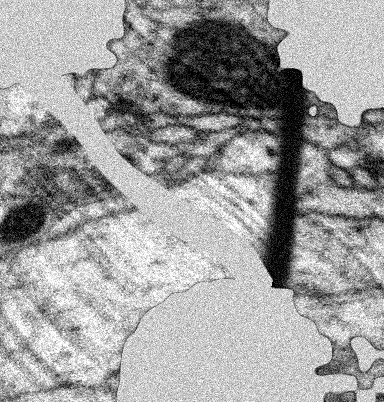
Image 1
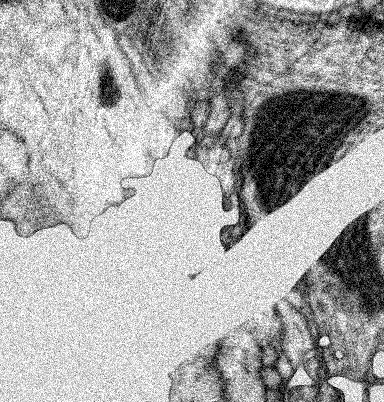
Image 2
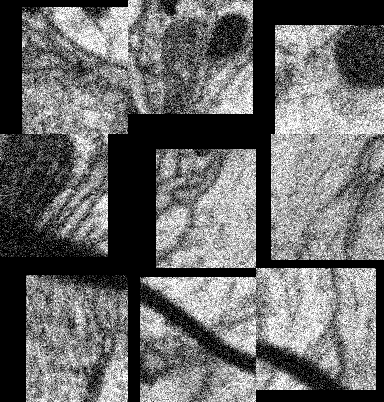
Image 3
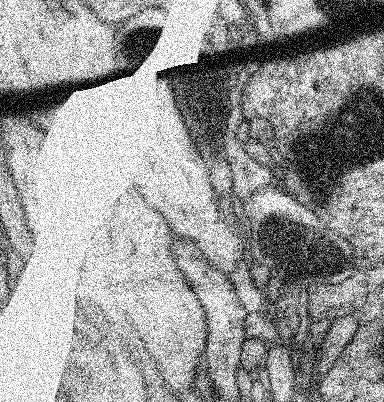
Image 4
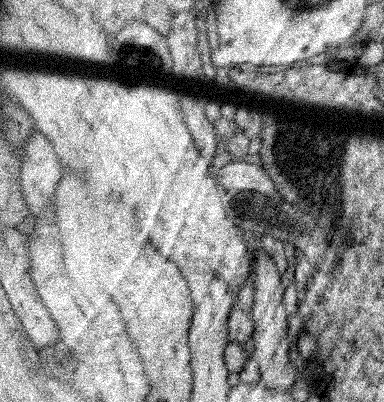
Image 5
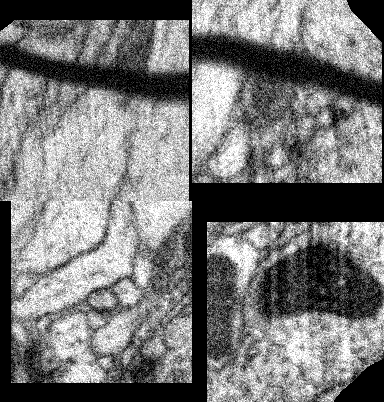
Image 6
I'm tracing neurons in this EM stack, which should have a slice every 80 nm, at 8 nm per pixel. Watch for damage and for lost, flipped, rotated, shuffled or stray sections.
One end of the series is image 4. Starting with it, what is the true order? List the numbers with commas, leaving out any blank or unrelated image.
4, 6, 5, 2, 1, 3

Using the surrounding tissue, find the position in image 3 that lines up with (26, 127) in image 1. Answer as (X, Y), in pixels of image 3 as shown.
(129, 24)

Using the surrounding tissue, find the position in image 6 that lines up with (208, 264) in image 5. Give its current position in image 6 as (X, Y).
(132, 239)

